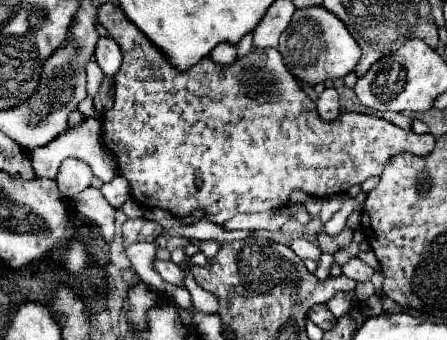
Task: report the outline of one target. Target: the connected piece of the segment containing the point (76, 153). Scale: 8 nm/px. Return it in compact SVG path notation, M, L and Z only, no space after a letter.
M85 119L79 127L65 131L63 135L59 135L57 139L53 139L49 145L33 149L29 155L31 155L33 169L35 169L37 177L45 177L45 179L55 179L55 175L57 175L57 171L59 171L59 165L61 165L61 161L63 161L65 157L77 157L77 159L85 161L85 163L93 169L93 175L99 177L103 183L109 183L109 181L117 175L115 157L109 155L109 153L105 151L105 147L103 147L101 121L97 121L97 119Z

